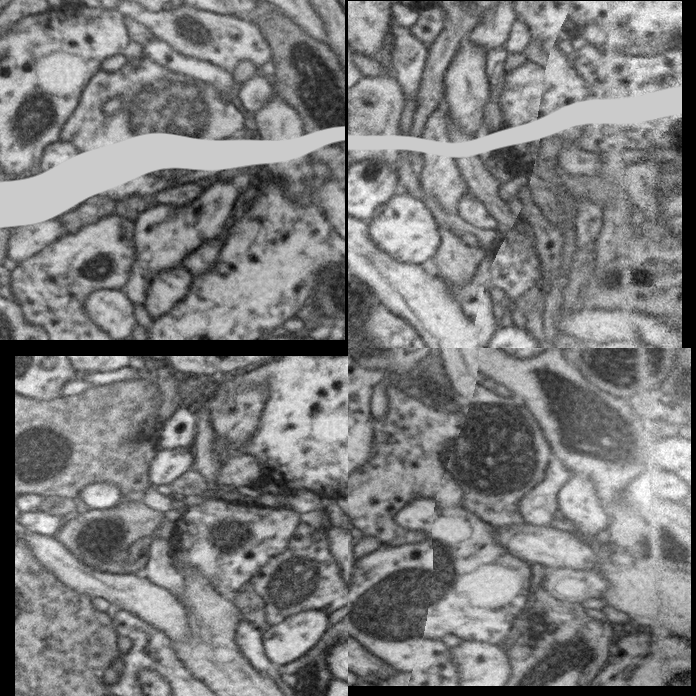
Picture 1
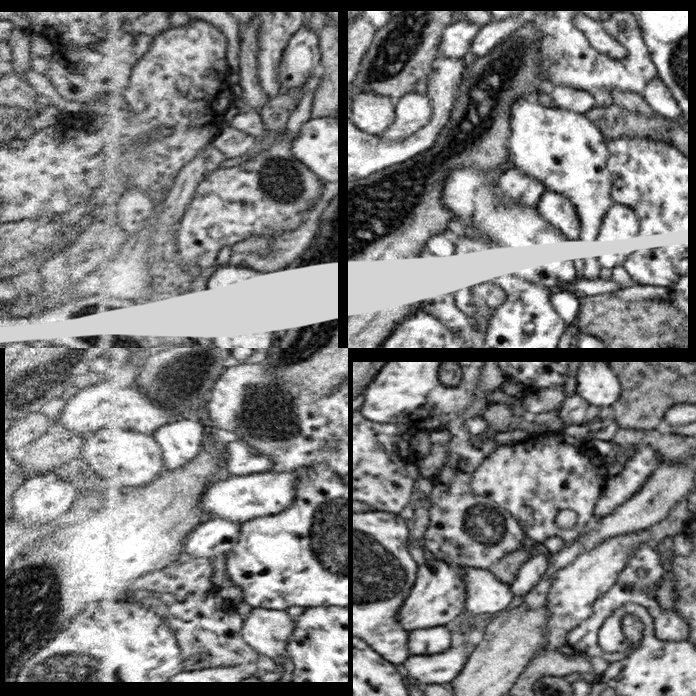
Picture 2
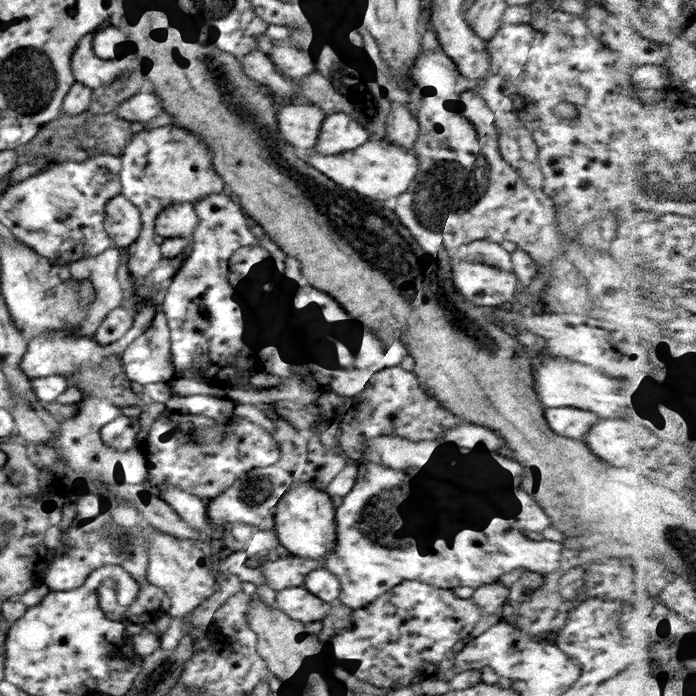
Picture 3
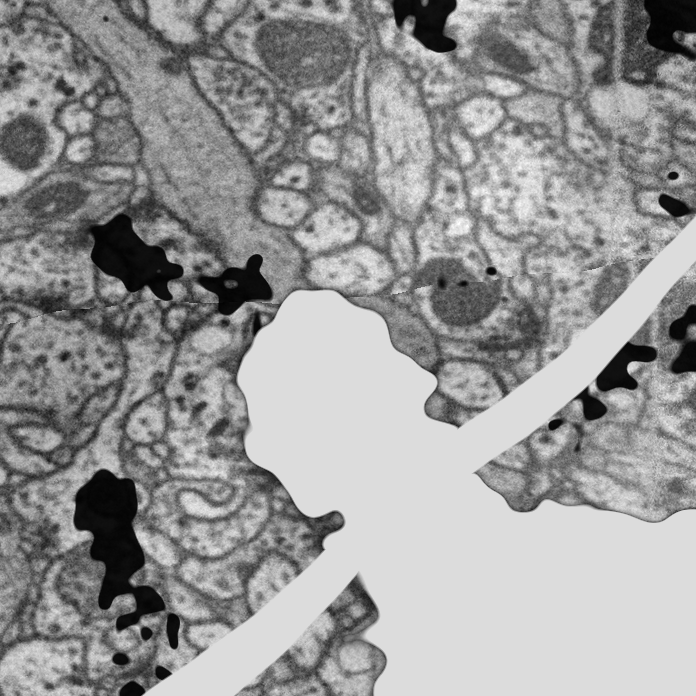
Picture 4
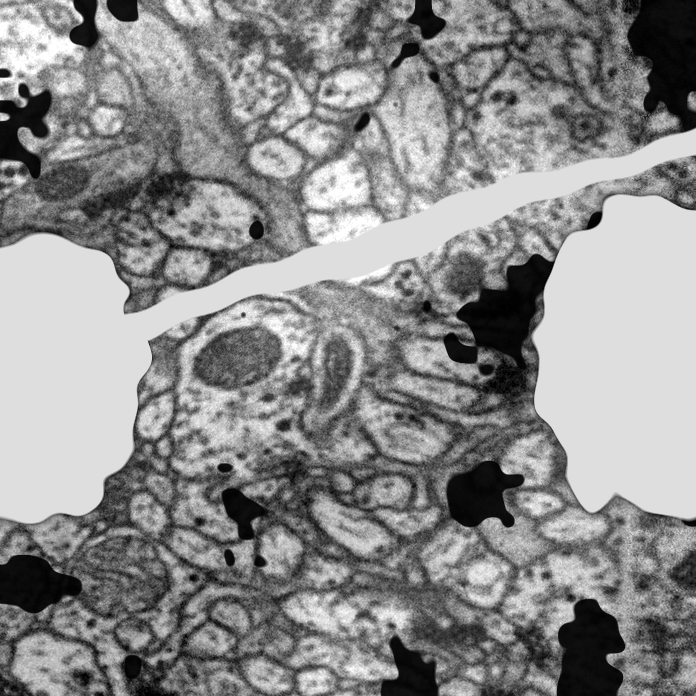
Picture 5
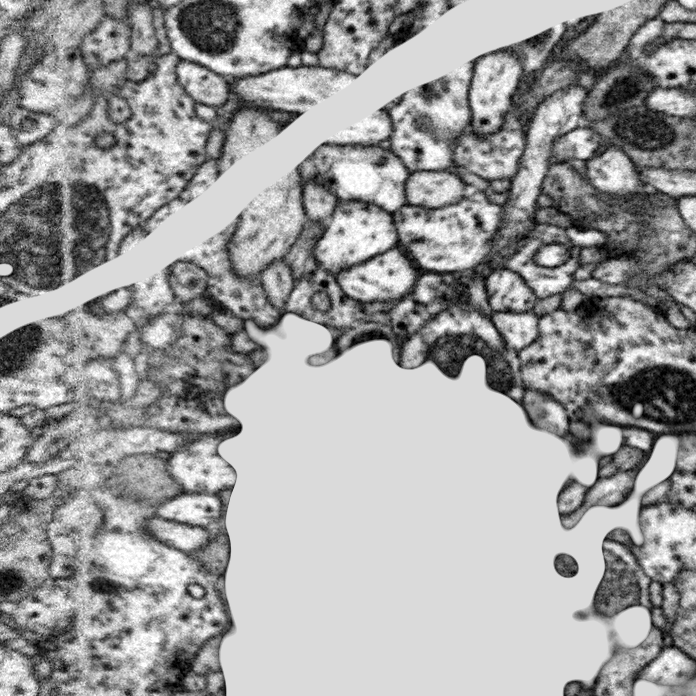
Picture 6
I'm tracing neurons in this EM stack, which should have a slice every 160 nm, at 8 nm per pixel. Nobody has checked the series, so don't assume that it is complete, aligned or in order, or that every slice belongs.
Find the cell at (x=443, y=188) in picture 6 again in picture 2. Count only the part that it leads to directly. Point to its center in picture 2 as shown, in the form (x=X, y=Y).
(x=411, y=112)

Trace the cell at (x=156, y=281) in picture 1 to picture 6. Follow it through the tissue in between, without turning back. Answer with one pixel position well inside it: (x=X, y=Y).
(x=505, y=291)

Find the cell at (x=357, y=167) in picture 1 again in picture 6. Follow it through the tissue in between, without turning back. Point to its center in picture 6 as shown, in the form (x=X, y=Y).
(x=355, y=232)

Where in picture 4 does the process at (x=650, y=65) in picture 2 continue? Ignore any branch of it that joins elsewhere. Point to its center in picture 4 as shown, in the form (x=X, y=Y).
(x=74, y=118)

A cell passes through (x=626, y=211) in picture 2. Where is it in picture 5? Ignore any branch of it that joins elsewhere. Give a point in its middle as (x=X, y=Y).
(x=141, y=249)

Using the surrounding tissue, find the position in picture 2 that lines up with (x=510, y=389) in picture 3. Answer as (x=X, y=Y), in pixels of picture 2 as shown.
(x=241, y=408)

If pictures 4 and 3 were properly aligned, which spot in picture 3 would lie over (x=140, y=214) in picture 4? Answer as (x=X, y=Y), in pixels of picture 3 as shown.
(x=151, y=149)

